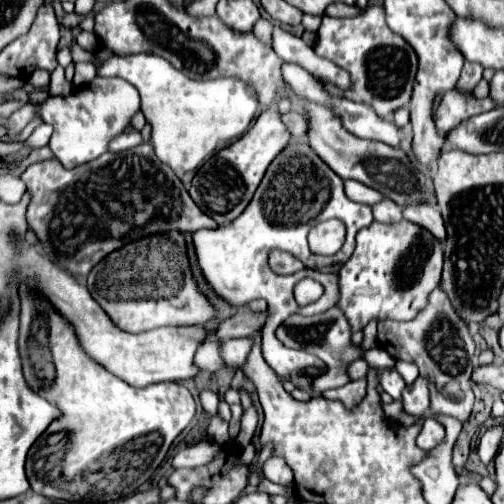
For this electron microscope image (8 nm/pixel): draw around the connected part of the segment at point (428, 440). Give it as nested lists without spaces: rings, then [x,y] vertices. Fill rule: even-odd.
[[[427,418],[423,422],[423,430],[417,436],[417,446],[423,448],[425,452],[437,448],[441,442],[445,440],[445,428],[441,422],[437,422],[435,418]]]

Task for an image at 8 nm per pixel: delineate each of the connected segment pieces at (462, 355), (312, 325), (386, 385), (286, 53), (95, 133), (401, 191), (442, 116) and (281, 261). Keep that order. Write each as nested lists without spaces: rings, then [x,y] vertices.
[[[441,288],[431,294],[431,304],[409,322],[395,322],[383,320],[379,322],[379,336],[377,342],[385,348],[395,360],[411,360],[419,366],[419,374],[425,374],[433,380],[431,386],[431,414],[433,416],[451,416],[459,422],[467,422],[471,416],[475,396],[471,390],[471,358],[475,356],[475,342],[469,336],[467,326],[463,320],[455,316],[455,308],[447,296],[443,296]]]
[[[331,308],[323,314],[317,314],[317,316],[311,316],[311,318],[305,318],[305,316],[291,316],[291,320],[287,320],[287,324],[283,324],[279,330],[277,330],[277,336],[283,344],[287,346],[297,346],[297,342],[307,342],[307,352],[319,356],[327,366],[329,366],[329,374],[327,378],[319,378],[319,380],[313,380],[311,388],[315,394],[321,394],[325,390],[331,390],[331,388],[339,388],[343,384],[347,384],[347,374],[345,374],[345,366],[353,360],[359,358],[361,350],[351,346],[351,328],[347,328],[347,318],[343,316],[343,312],[339,312],[339,308]]]
[[[385,370],[381,372],[381,386],[387,394],[393,396],[393,400],[401,400],[403,396],[403,390],[407,388],[407,384],[403,382],[403,378],[397,374],[397,370]]]
[[[279,26],[273,28],[273,48],[279,54],[279,58],[283,58],[283,62],[295,62],[303,66],[307,72],[319,76],[321,80],[339,84],[341,88],[349,86],[347,72],[331,64],[331,60],[323,60],[321,56],[317,56],[313,48],[303,42],[303,38],[293,36]]]
[[[95,76],[87,86],[75,90],[69,96],[49,96],[45,102],[29,102],[15,110],[9,116],[7,134],[19,134],[31,120],[41,118],[45,124],[55,128],[51,136],[51,150],[55,158],[65,164],[65,168],[75,168],[89,160],[95,160],[99,154],[107,152],[111,136],[123,132],[129,126],[131,116],[139,110],[139,92],[123,78],[101,78]]]
[[[301,98],[301,102],[309,122],[307,144],[327,166],[331,166],[337,172],[337,176],[341,176],[343,180],[353,178],[357,182],[363,182],[365,186],[379,190],[383,196],[391,198],[399,206],[413,204],[415,200],[429,200],[425,194],[425,174],[413,168],[413,164],[409,162],[403,150],[387,146],[383,142],[357,138],[355,134],[345,130],[343,122],[331,108],[325,108],[323,104],[317,104],[305,98]]]
[[[453,88],[453,90],[443,92],[439,106],[433,114],[433,120],[435,120],[437,130],[447,136],[447,132],[451,132],[461,122],[469,120],[475,114],[493,110],[493,108],[499,108],[499,106],[493,102],[491,96],[475,98],[475,94],[471,90]]]
[[[279,250],[271,252],[269,264],[271,264],[271,268],[273,268],[275,274],[295,274],[295,272],[299,272],[299,270],[305,268],[299,258],[295,258],[295,256],[287,254],[287,252],[279,252]]]

